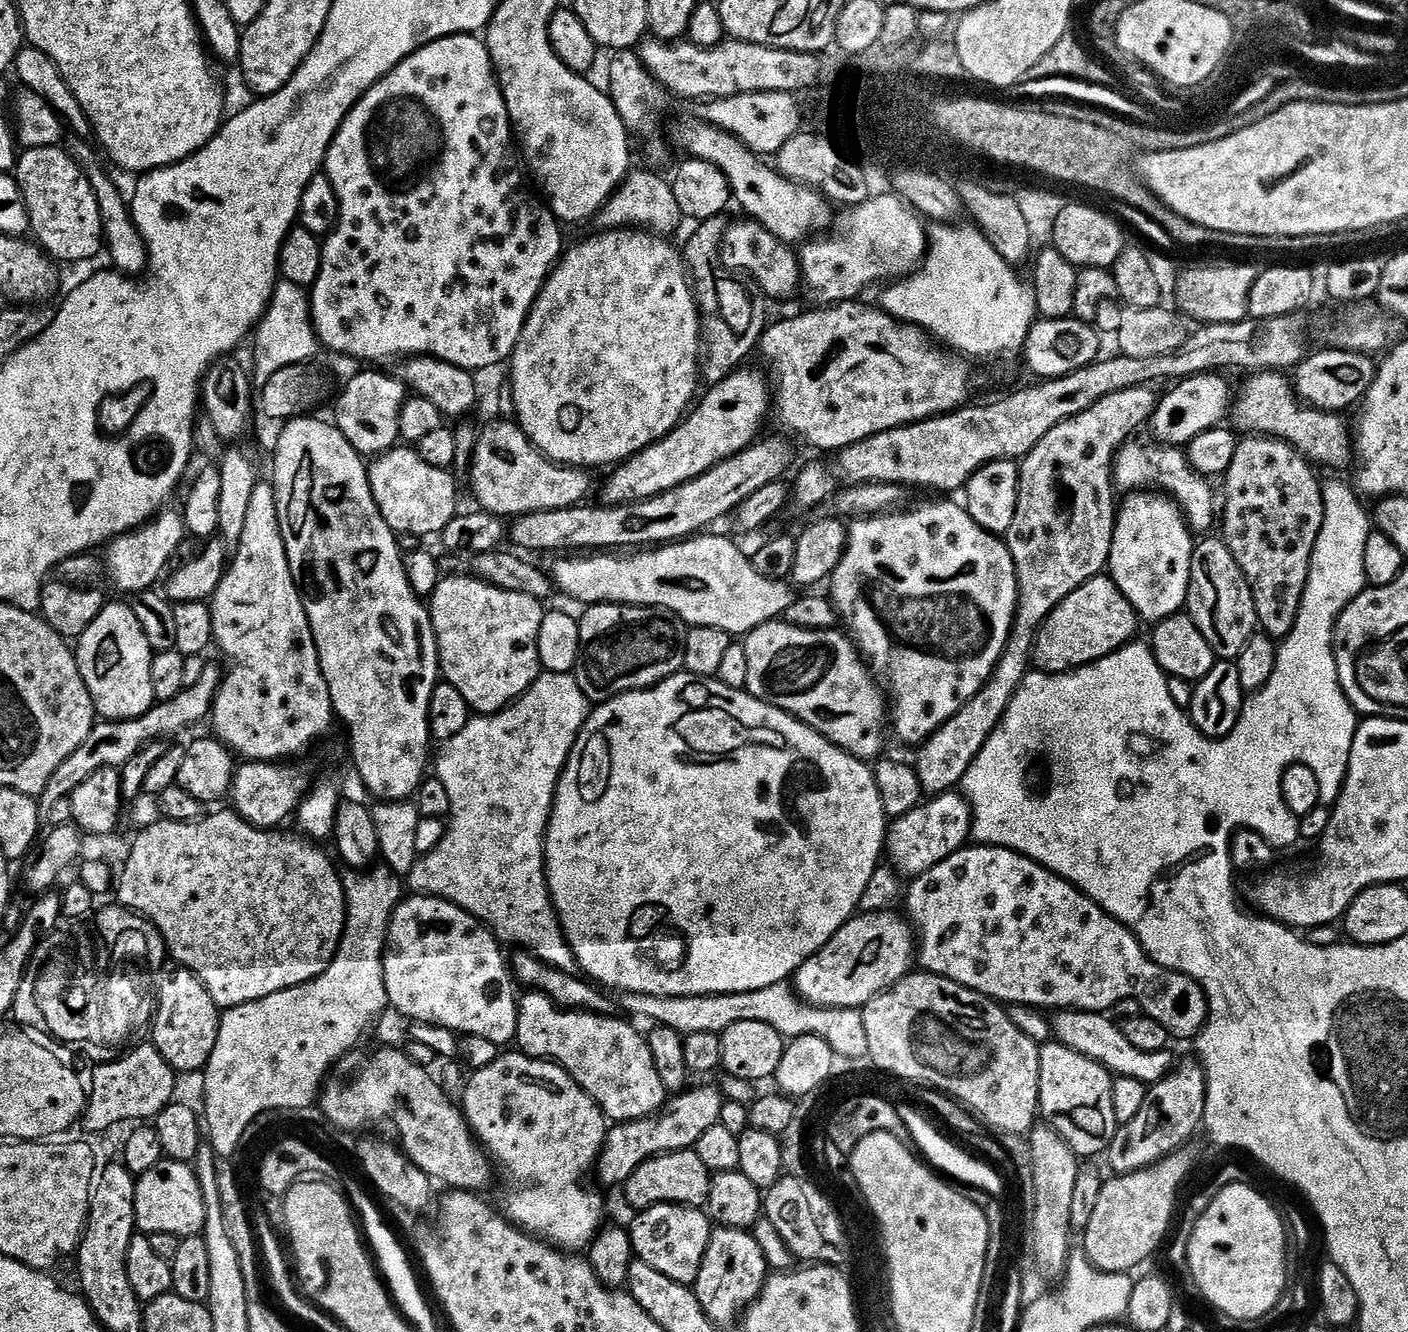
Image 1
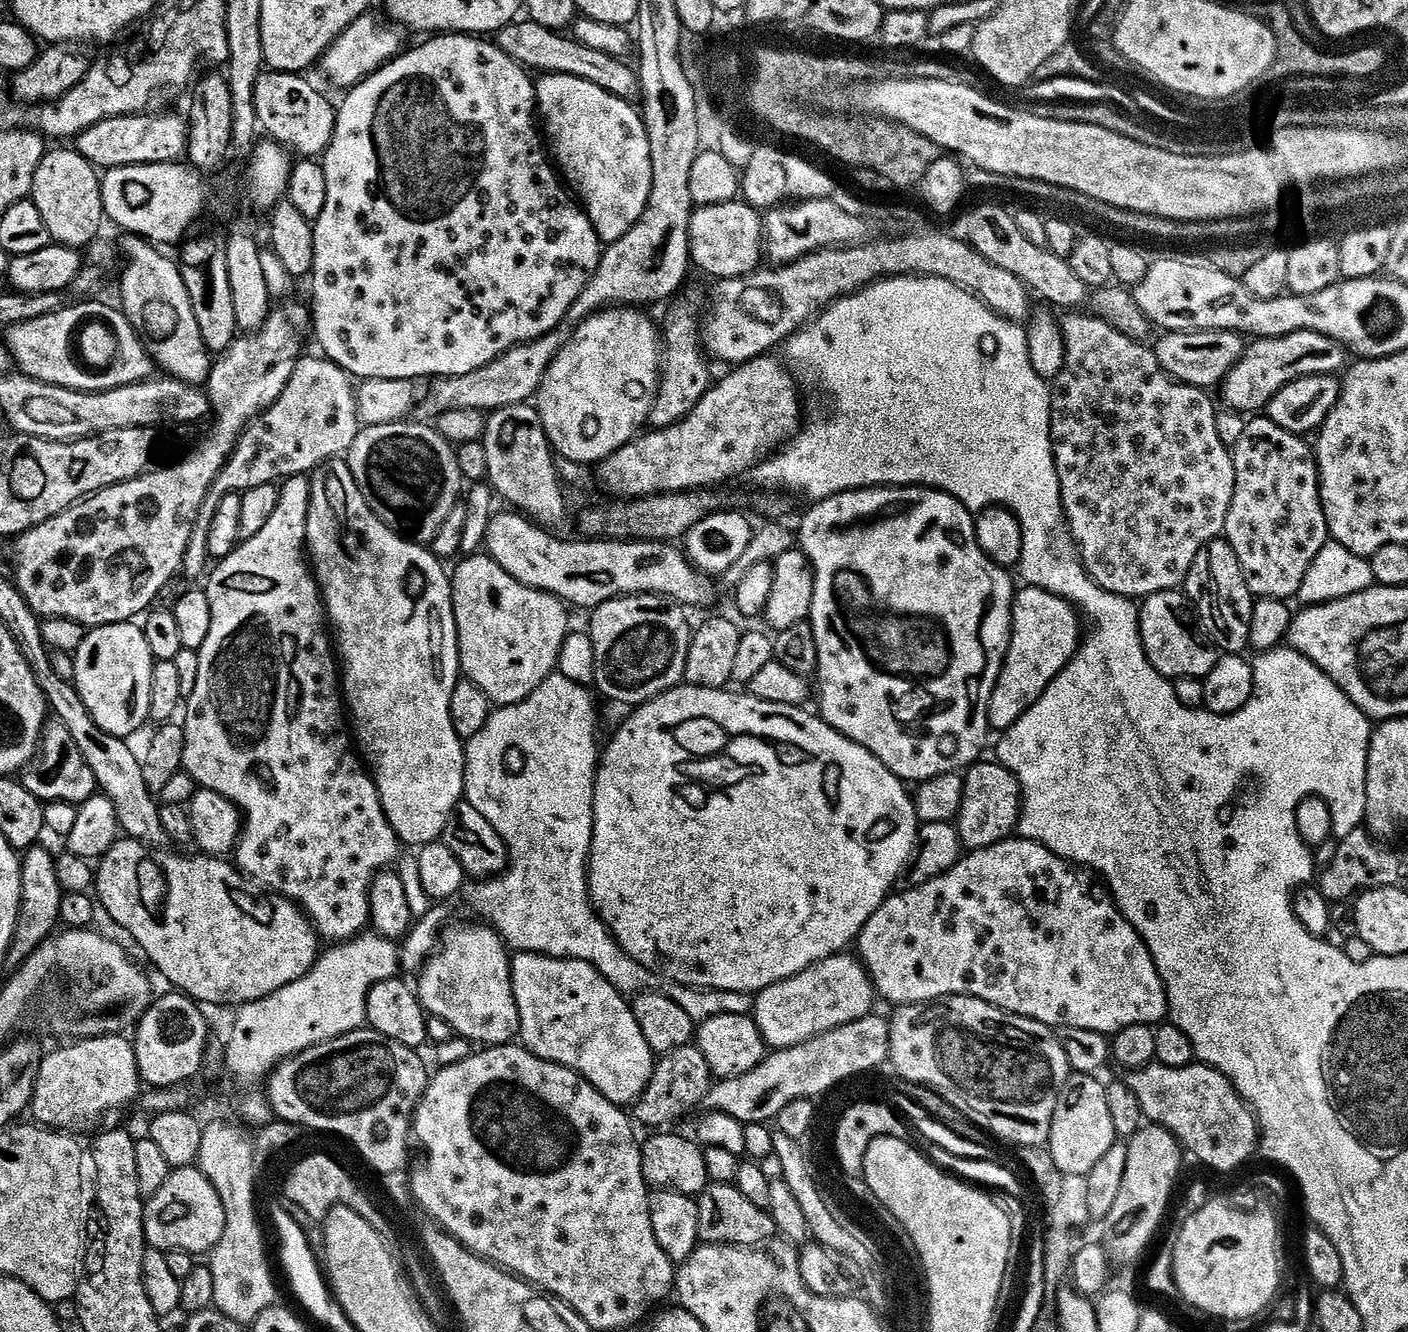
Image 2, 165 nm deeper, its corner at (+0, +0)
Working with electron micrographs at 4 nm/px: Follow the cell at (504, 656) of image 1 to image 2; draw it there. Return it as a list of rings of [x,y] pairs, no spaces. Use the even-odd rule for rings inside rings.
[[[487,554],[465,555],[461,560],[462,562],[457,566],[456,572],[454,568],[450,576],[452,582],[452,605],[454,606],[456,633],[458,634],[458,646],[460,647],[461,673],[467,679],[475,682],[488,695],[493,705],[503,706],[522,702],[531,692],[538,690],[538,686],[542,686],[542,682],[546,677],[553,675],[557,671],[560,663],[560,651],[570,631],[570,625],[568,625],[569,609],[566,607],[564,601],[559,600],[557,596],[552,596],[549,592],[540,592],[537,588],[526,586],[522,582],[518,582],[510,574],[506,574],[506,570],[502,570],[502,566],[498,566],[498,562]]]

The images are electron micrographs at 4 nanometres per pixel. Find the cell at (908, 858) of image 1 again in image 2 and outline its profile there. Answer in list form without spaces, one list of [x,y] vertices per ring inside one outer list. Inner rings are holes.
[[[977,762],[970,769],[970,779],[964,786],[964,797],[958,817],[958,831],[965,849],[989,848],[1009,839],[1019,829],[1020,807],[1024,798],[1020,794],[1018,778],[999,762]]]

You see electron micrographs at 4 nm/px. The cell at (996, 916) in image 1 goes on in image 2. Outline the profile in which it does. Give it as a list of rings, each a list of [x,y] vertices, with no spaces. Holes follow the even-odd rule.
[[[1009,838],[989,848],[969,851],[946,874],[917,888],[897,891],[884,901],[884,905],[873,914],[870,922],[866,922],[858,937],[859,944],[858,956],[868,970],[872,987],[895,1006],[928,1006],[943,1000],[945,996],[966,995],[1005,1008],[1007,1012],[1042,1022],[1053,1030],[1077,1028],[1105,1034],[1115,1034],[1135,1024],[1156,1026],[1169,1015],[1168,991],[1164,988],[1164,979],[1160,977],[1154,958],[1141,938],[1140,931],[1120,913],[1120,907],[1112,899],[1112,893],[1108,891],[1103,879],[1091,870],[1081,870],[1061,856],[1055,856],[1053,852],[1046,850],[1046,846],[1033,840]]]

